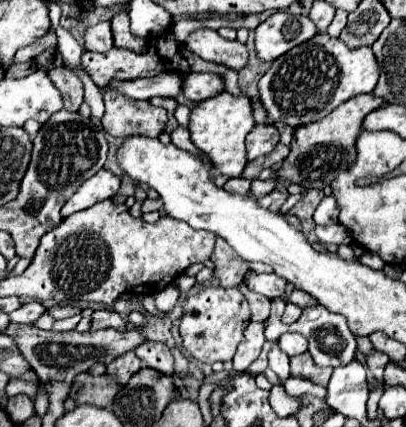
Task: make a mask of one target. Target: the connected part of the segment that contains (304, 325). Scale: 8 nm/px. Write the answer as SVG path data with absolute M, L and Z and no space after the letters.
M282 300L271 302L271 313L264 332L267 341L277 341L286 332L297 332L307 337L307 341L309 341L309 353L311 353L313 361L319 367L341 367L341 365L353 361L357 343L355 343L355 337L349 333L349 327L347 327L347 321L345 321L343 315L335 315L335 313L327 311L325 307L313 305L313 307L303 309L303 315L295 323L284 324L280 321L280 306L282 306Z

